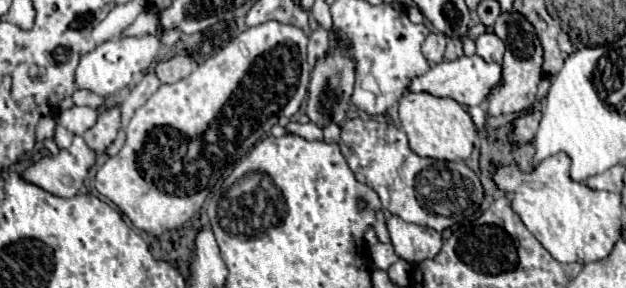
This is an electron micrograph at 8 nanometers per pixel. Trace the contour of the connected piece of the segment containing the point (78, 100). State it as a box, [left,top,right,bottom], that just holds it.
[72,90,98,106]

